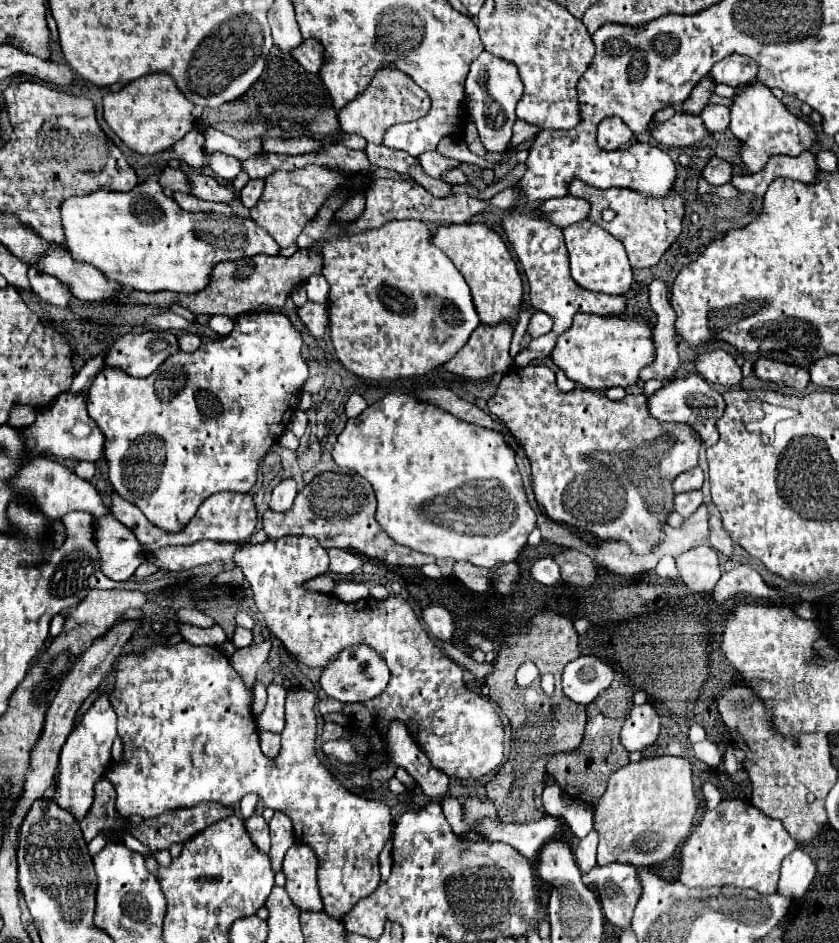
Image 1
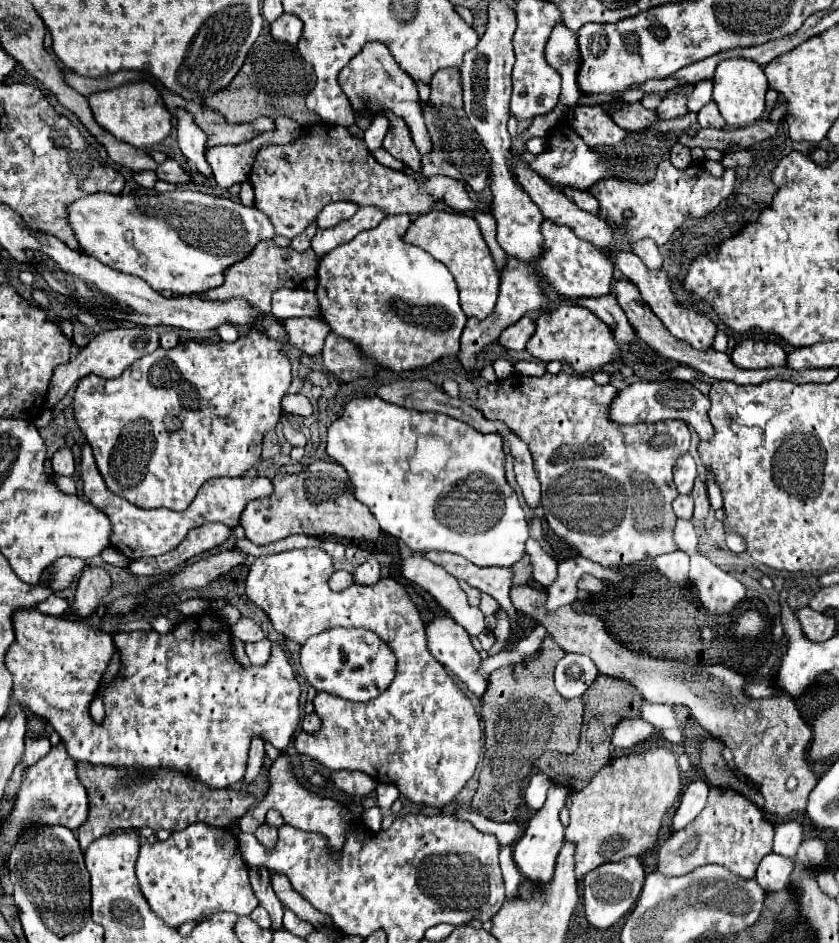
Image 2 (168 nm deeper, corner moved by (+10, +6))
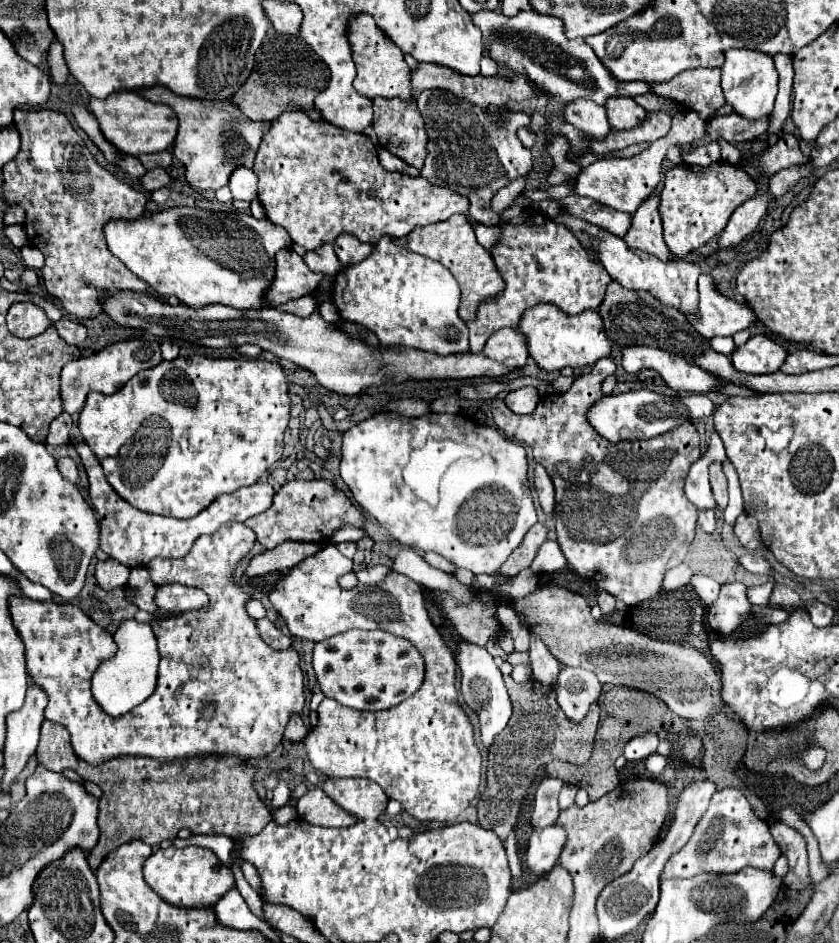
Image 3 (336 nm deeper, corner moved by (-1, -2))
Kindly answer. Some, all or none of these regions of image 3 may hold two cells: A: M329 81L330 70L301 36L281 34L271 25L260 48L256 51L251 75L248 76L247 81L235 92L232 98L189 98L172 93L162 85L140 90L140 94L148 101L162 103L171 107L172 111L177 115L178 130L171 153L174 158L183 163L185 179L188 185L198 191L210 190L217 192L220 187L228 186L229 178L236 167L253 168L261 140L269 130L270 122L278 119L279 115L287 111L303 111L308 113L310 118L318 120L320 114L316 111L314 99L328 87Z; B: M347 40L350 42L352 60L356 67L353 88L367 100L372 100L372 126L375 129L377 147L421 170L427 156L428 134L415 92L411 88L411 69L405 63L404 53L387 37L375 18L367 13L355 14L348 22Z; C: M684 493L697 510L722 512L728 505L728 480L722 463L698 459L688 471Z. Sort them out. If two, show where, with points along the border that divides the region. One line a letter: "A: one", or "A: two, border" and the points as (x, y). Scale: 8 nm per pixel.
A: two, border (232, 98), (231, 101), (248, 118), (267, 120), (269, 122)
B: two, border (414, 98), (408, 100), (397, 97), (375, 97), (372, 100)
C: two, border (710, 463), (707, 467), (707, 472), (716, 509)

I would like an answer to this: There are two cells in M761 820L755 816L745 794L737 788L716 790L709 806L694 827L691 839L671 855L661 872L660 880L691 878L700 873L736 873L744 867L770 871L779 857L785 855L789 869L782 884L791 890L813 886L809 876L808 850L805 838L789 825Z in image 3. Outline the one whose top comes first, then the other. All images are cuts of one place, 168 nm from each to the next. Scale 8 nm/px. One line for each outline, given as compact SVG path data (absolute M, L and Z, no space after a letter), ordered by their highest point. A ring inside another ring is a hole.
M737 788L716 790L709 806L694 827L691 839L671 855L661 872L660 880L691 878L700 873L736 873L744 867L770 871L782 857L776 840L769 832L769 821L755 816L745 794Z
M775 820L773 825L769 822L768 828L771 835L779 845L782 855L788 859L789 869L783 877L782 884L791 890L803 890L807 886L813 886L809 876L808 850L805 838L789 825Z

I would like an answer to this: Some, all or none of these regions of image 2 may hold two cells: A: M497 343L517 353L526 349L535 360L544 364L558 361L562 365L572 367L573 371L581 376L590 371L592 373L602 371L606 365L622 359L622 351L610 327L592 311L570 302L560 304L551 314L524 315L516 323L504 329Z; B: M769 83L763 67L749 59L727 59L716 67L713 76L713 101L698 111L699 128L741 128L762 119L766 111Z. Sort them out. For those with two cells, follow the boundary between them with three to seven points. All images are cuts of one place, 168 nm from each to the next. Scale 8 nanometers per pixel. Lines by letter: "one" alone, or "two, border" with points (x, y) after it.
A: two, border (535, 315), (535, 329), (527, 340), (525, 348)
B: two, border (713, 99), (719, 113), (726, 126)

